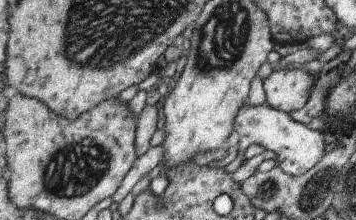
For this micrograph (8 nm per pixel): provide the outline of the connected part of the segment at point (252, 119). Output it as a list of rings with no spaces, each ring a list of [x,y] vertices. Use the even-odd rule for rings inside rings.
[[[265,103],[257,107],[250,107],[247,104],[240,108],[234,123],[235,137],[238,142],[237,156],[229,164],[222,168],[225,173],[233,173],[241,165],[241,153],[250,144],[258,144],[265,150],[272,151],[276,157],[276,167],[289,176],[299,176],[317,164],[325,154],[325,141],[322,131],[313,128],[312,125],[301,125],[290,119],[289,114],[270,109]]]

